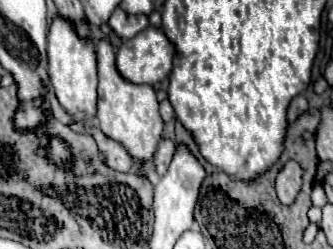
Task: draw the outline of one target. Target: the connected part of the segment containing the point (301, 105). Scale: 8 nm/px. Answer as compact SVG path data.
M297 95L295 99L291 99L291 103L289 103L289 107L287 107L287 119L289 121L295 121L301 113L305 113L307 111L307 101L305 101L305 97L303 95Z

